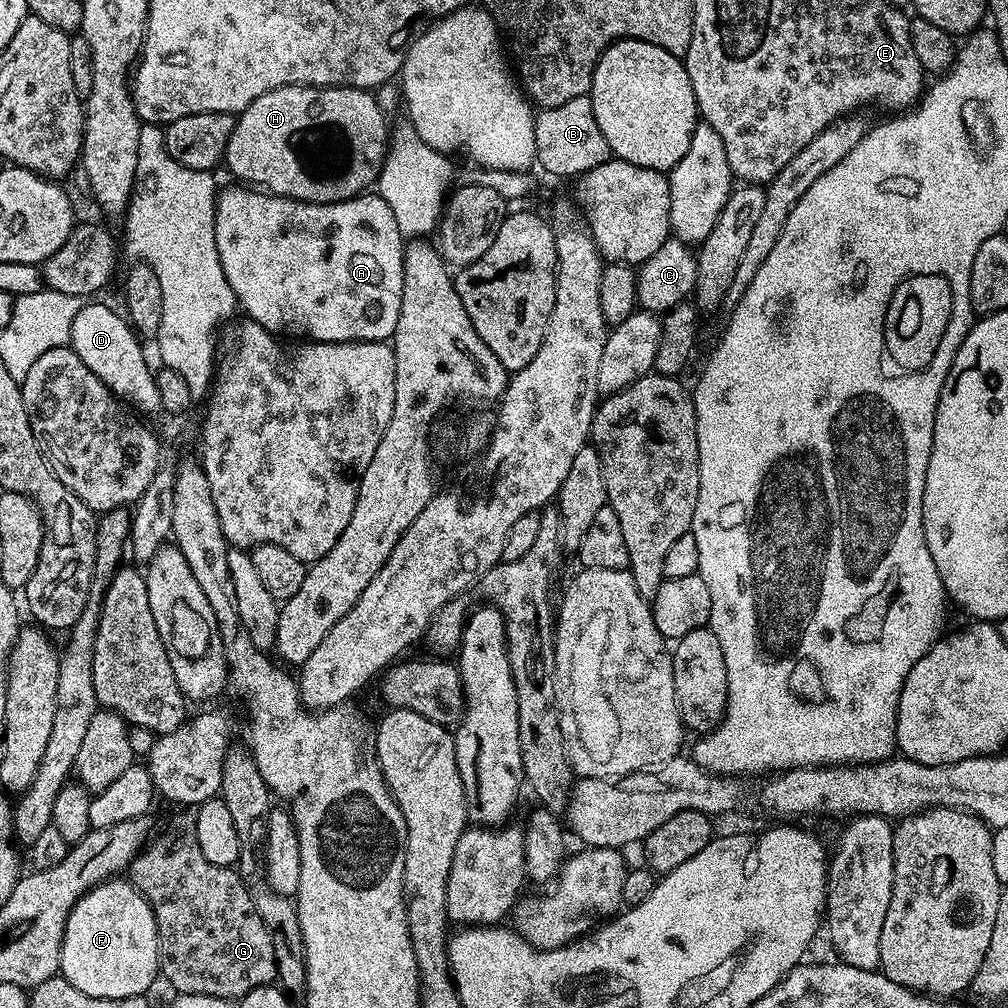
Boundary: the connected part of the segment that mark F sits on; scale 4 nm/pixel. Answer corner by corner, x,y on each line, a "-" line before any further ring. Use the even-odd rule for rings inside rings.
127,878
103,880
72,907
66,918
59,971
59,975
64,976
66,982
70,982
70,986
78,986
82,994
94,998
143,996
149,991
147,988
155,982
156,972
160,971
160,943
156,919
150,906
144,901
144,895
136,890
131,880

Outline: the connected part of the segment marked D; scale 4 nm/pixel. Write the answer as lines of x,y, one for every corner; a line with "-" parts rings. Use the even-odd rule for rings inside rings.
92,300
83,303
74,316
69,345
86,366
108,387
125,405
131,406
137,413
161,411
158,398
158,386
153,369
148,369
148,360
144,357
143,344
131,324
117,310

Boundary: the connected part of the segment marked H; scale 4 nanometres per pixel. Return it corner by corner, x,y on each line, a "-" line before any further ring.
291,84
290,86
282,86
281,88
275,88
274,90
270,90
266,94
262,94
262,98
254,98
254,102
250,102
250,106
246,106
243,112
239,113
236,116
236,125
234,126
234,130
230,134
230,142
226,146
226,150
224,151
224,159
223,163
225,165
228,164
228,168
233,172
234,175
237,176
239,183
244,186
252,185
260,190
267,190
272,193
274,196
289,196
292,200
305,200
306,202
310,202
311,204
333,204
334,202
338,202
339,200
351,200
354,196
359,196
361,193
365,191
364,188
368,183
370,185
377,179
377,176
381,173
381,168
384,165
386,153
389,151
390,145
390,123
388,124
388,120
386,117
385,109
380,108
378,106
378,102
376,101
375,95
367,88
316,88
313,84

